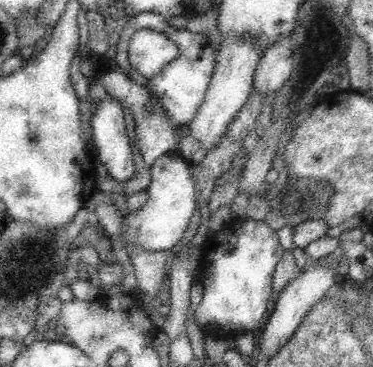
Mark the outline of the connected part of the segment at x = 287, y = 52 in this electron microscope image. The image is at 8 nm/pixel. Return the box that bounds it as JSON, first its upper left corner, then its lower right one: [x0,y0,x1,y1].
[253,37,292,97]

